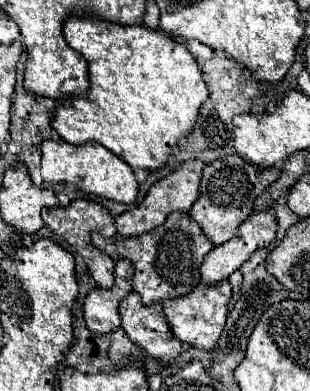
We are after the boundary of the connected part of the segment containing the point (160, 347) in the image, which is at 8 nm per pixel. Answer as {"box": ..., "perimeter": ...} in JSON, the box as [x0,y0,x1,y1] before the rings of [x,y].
{"box":[120,292,182,364],"perimeter":[[[130,292],[120,302],[120,318],[130,340],[142,346],[150,358],[156,358],[160,364],[170,364],[180,356],[182,344],[174,338],[160,302],[146,306],[138,292]]]}

